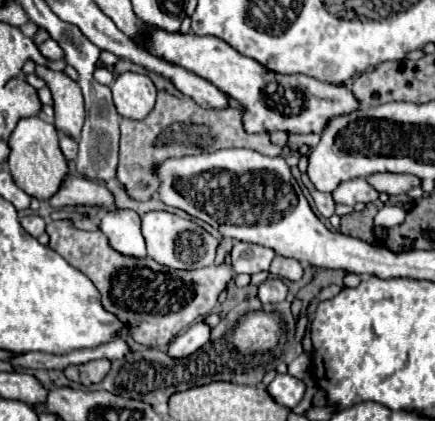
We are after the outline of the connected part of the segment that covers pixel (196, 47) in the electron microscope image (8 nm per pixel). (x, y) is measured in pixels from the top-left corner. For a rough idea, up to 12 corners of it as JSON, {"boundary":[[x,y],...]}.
{"boundary":[[143,28],[139,46],[245,108],[249,132],[319,134],[345,86],[273,74],[217,36]]}

